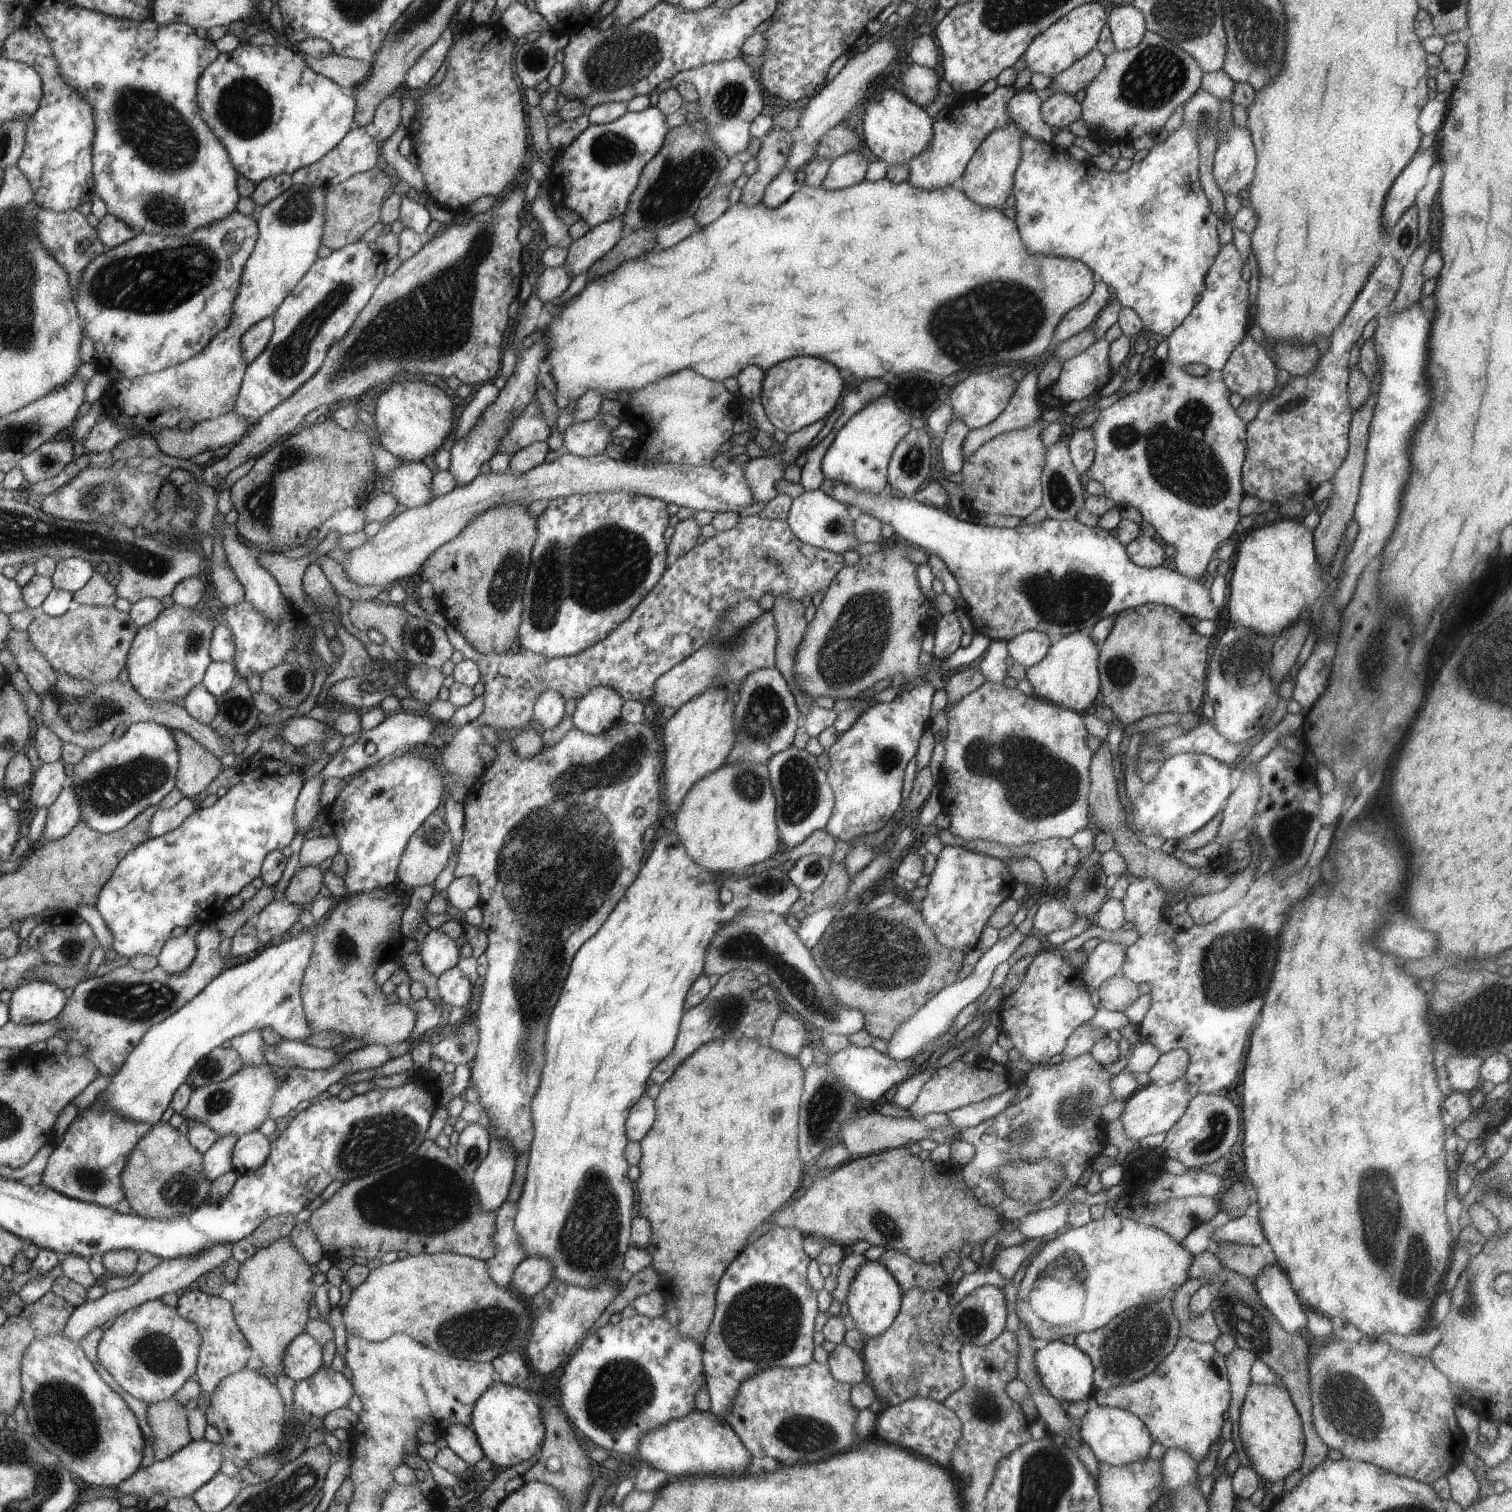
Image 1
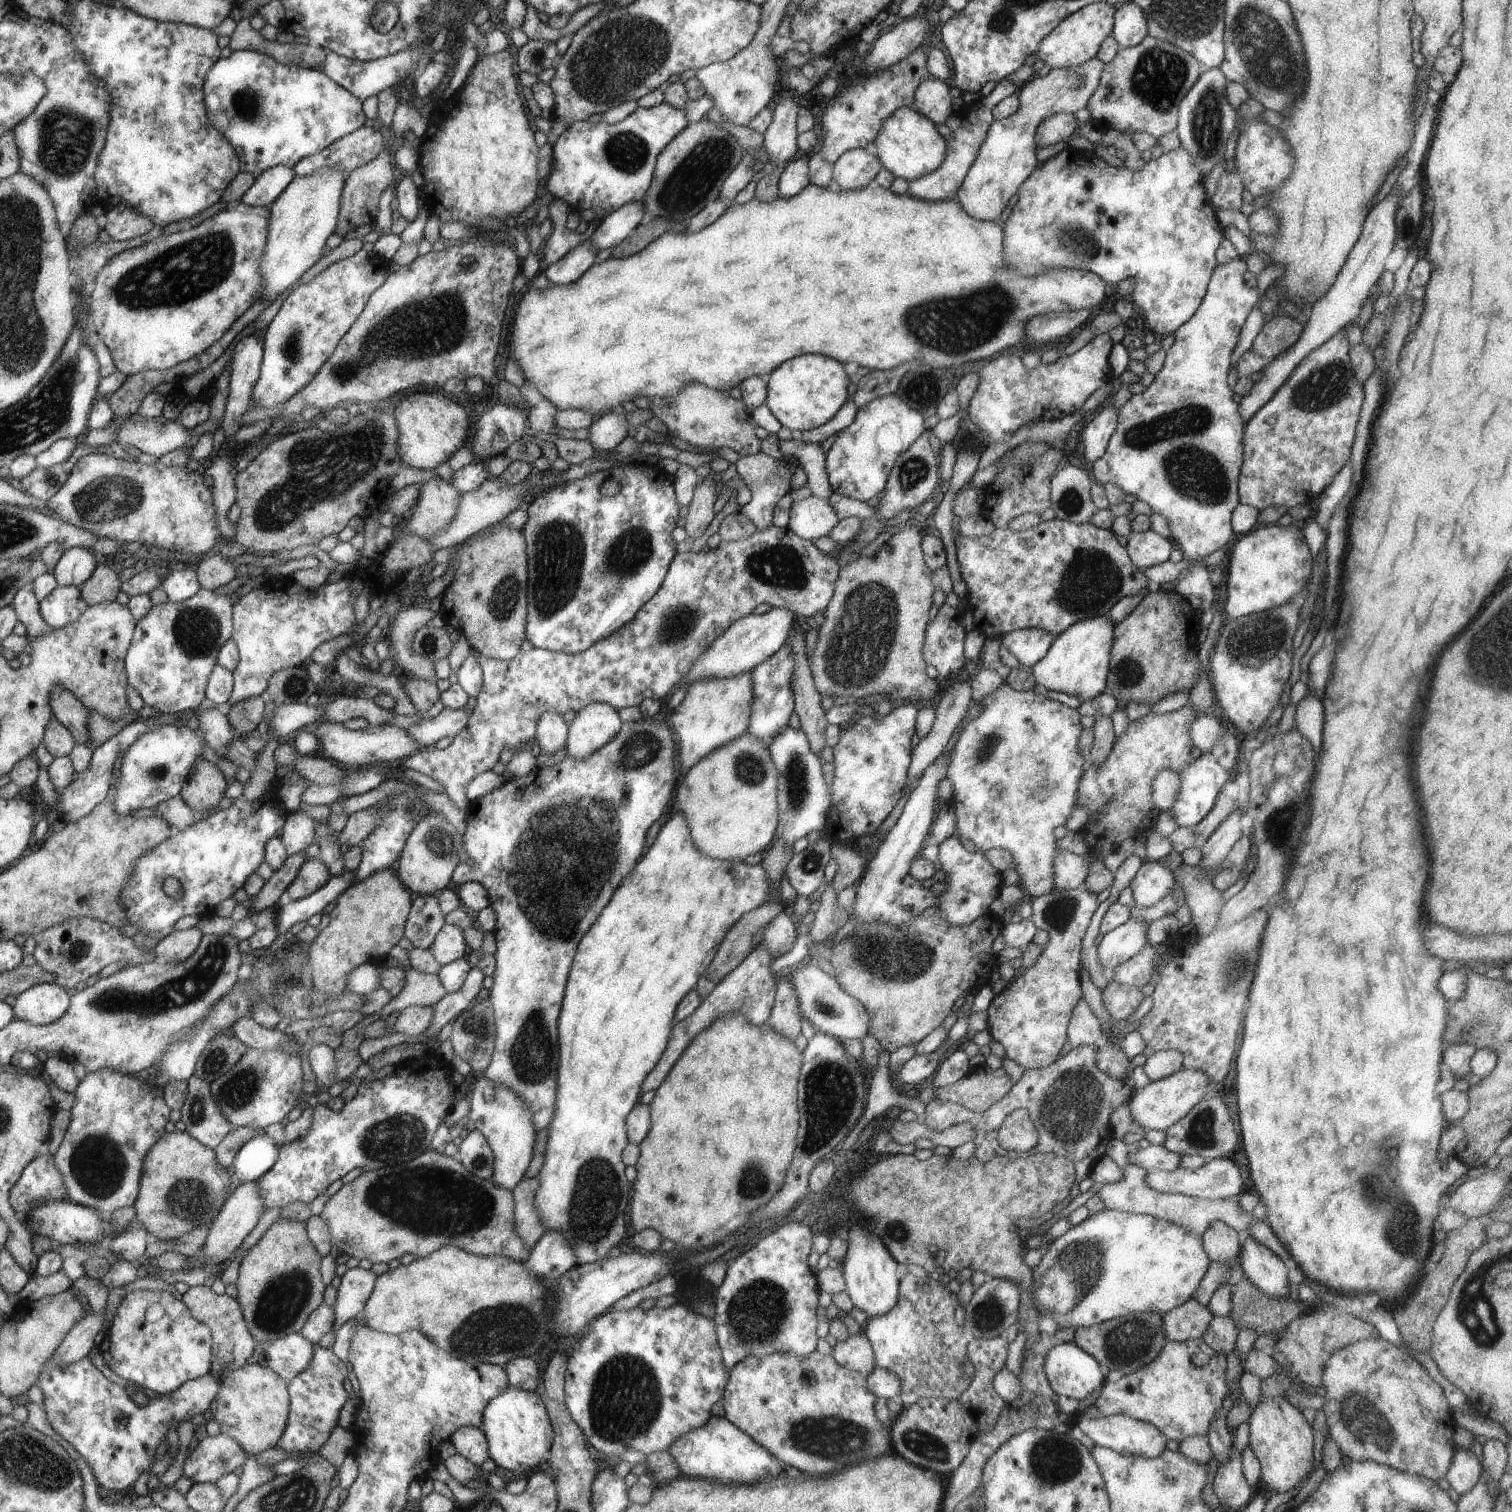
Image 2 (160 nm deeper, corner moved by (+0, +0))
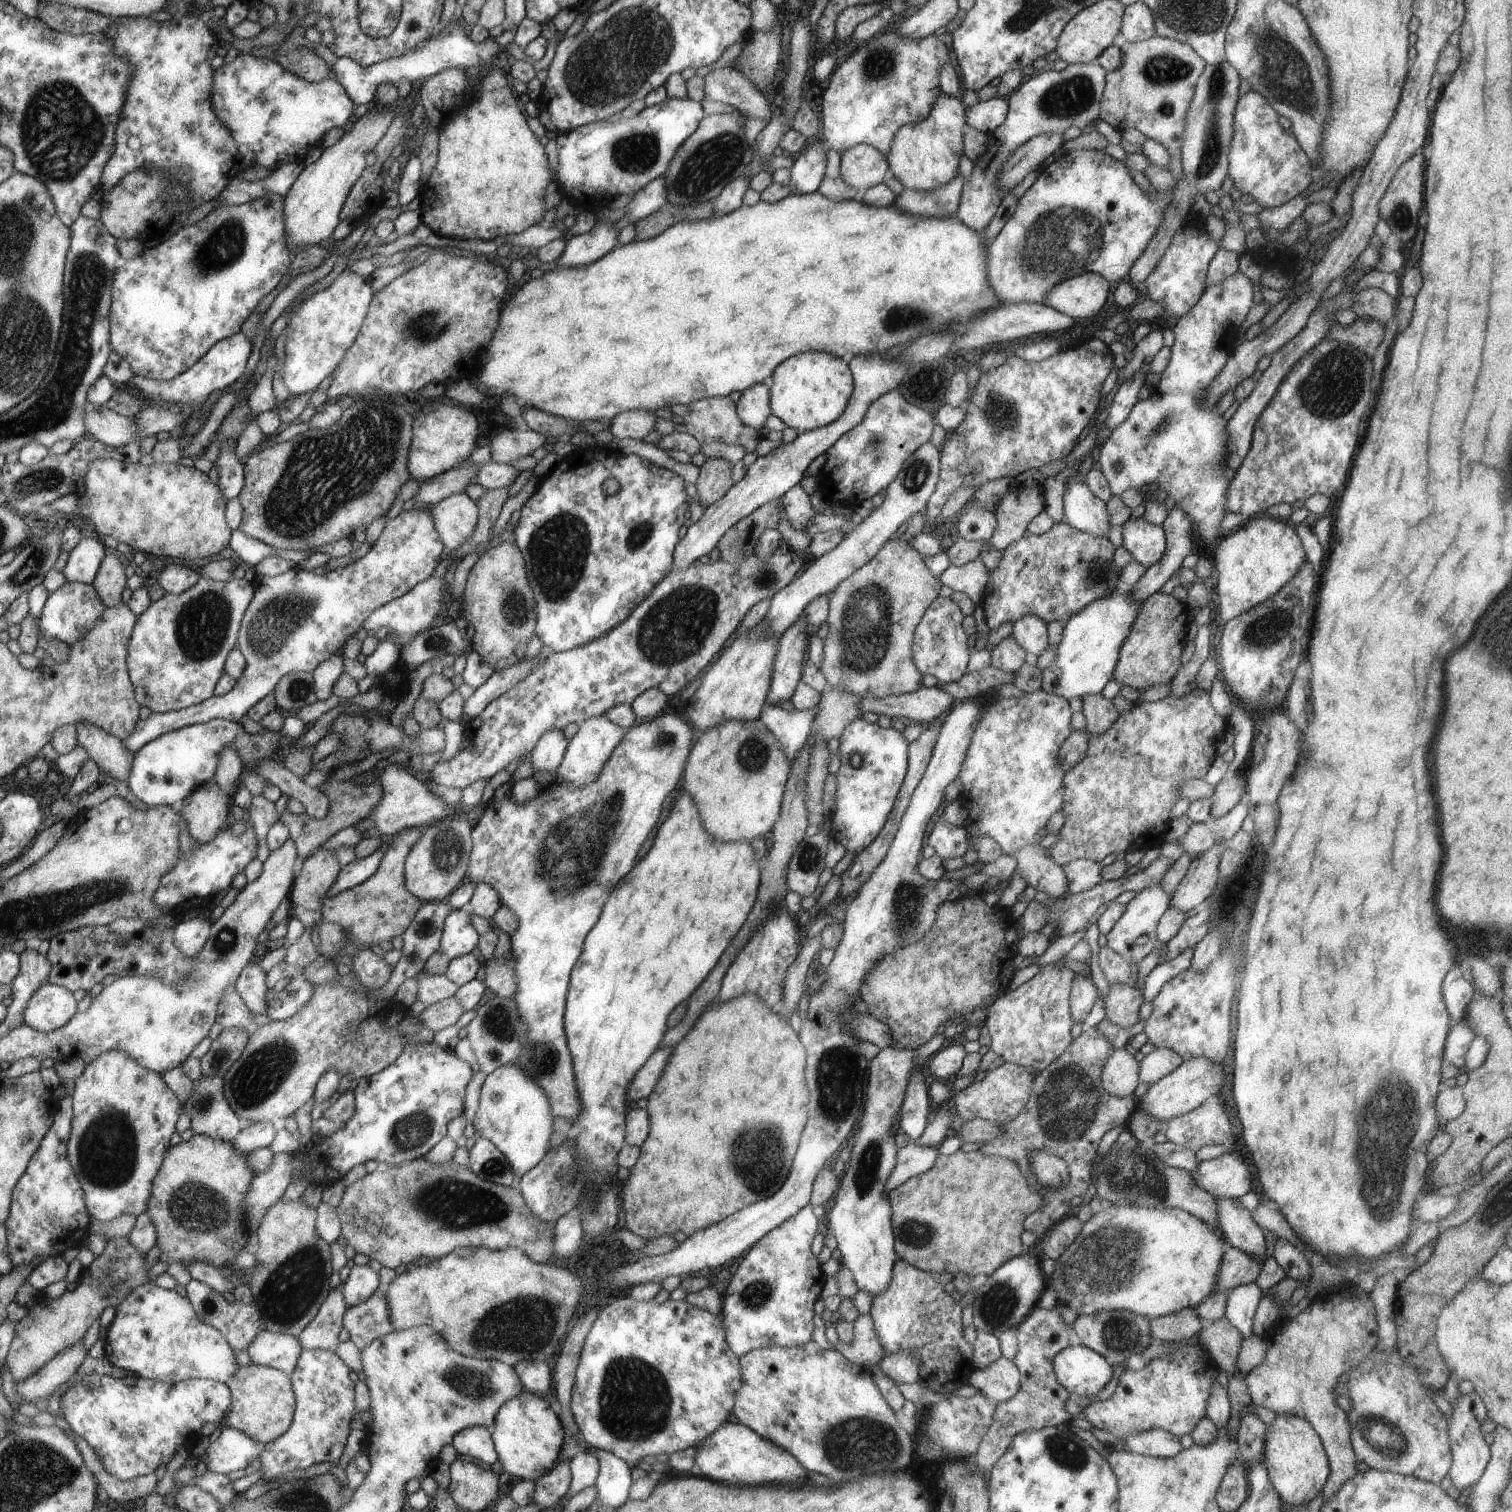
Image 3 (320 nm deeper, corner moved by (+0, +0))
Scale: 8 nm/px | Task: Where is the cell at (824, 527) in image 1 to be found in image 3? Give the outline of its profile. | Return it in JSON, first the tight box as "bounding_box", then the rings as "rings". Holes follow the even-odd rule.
{"bounding_box":[782,484,816,531],"rings":[[[799,484],[783,494],[782,503],[794,529],[805,531],[815,521],[816,512],[810,505],[810,495]]]}

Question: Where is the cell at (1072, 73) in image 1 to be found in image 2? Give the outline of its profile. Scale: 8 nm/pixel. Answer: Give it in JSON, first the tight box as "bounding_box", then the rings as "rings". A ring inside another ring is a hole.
{"bounding_box":[955,57,1104,222],"rings":[[[1096,57],[1090,59],[1084,64],[1071,66],[1069,68],[1056,67],[1050,70],[1050,73],[1044,77],[1033,77],[1018,89],[1019,107],[1006,118],[998,119],[989,126],[986,138],[977,152],[976,160],[966,173],[955,200],[964,208],[966,214],[979,221],[998,222],[1002,210],[1006,208],[1008,200],[1016,194],[1020,185],[1032,174],[1032,171],[1038,166],[1036,133],[1038,125],[1047,118],[1058,113],[1064,113],[1075,116],[1078,110],[1087,108],[1090,97],[1094,94],[1101,81],[1101,74],[1104,63]]]}

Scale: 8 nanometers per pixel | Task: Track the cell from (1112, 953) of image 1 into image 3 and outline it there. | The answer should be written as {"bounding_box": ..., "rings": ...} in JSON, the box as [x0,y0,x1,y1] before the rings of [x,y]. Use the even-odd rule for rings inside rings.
{"bounding_box":[1107,883,1171,962],"rings":[[[1160,883],[1147,886],[1125,906],[1122,916],[1116,921],[1107,935],[1107,946],[1115,950],[1126,962],[1140,962],[1154,947],[1158,945],[1157,924],[1164,913],[1171,907],[1171,892]]]}

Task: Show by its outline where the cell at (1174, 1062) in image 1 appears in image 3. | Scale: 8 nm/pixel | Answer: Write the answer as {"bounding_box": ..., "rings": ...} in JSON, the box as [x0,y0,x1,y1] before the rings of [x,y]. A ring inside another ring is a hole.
{"bounding_box":[1139,1049,1184,1086],"rings":[[[1155,1049],[1139,1062],[1139,1079],[1152,1086],[1184,1062],[1183,1058],[1170,1049]]]}

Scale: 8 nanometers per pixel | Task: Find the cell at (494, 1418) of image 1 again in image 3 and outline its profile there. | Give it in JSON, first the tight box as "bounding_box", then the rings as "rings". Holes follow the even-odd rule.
{"bounding_box":[491,1390,564,1481],"rings":[[[524,1390],[515,1399],[505,1402],[496,1413],[491,1429],[493,1443],[501,1463],[503,1474],[508,1478],[520,1478],[522,1481],[535,1481],[538,1477],[554,1469],[564,1444],[564,1429],[558,1414],[550,1404]]]}

